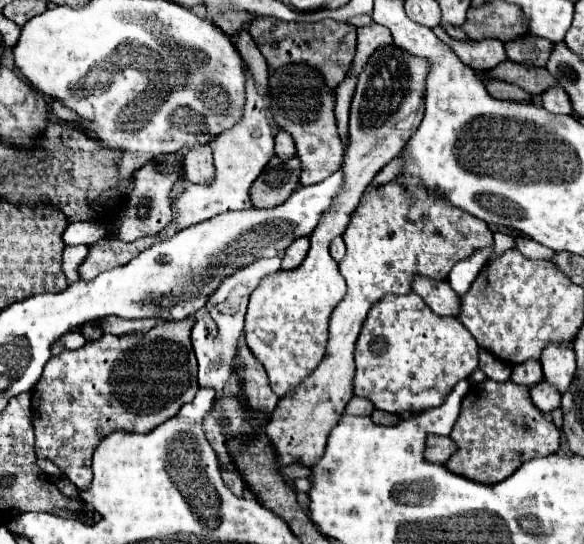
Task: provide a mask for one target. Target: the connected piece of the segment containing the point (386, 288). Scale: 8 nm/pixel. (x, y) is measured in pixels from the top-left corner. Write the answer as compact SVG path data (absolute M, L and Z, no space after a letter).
M410 179L408 187L394 181L376 189L368 187L342 237L348 251L338 269L346 279L348 293L330 317L326 355L292 395L280 399L272 419L264 427L282 465L300 463L314 467L322 459L326 439L354 395L354 345L372 305L386 295L410 293L410 277L414 275L444 281L454 263L494 243L492 231L484 221L470 217L444 199L428 195L416 179Z

